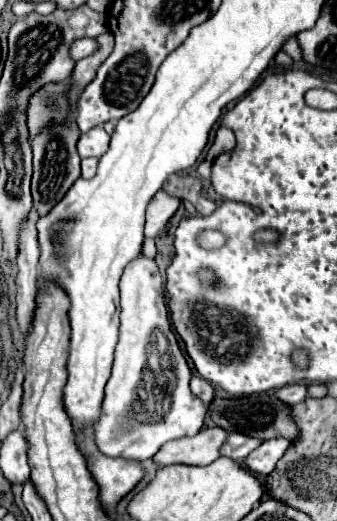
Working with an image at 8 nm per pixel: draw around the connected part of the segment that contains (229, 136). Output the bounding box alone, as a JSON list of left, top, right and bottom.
[208,127,236,157]

